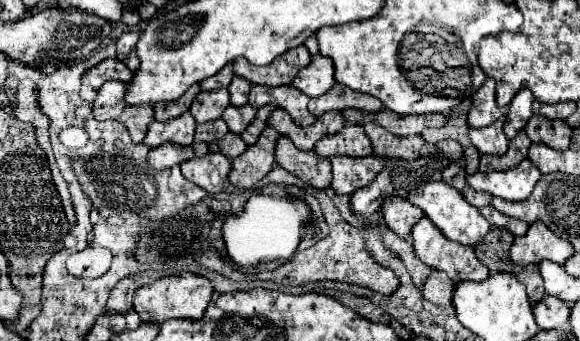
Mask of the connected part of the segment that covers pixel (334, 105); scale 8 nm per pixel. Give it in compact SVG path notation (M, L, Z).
M334 85L328 93L316 97L316 99L310 99L310 103L308 103L308 111L316 117L320 117L326 111L344 111L348 107L354 107L360 111L370 111L370 113L384 109L376 97L360 95L352 89L346 89L344 85Z

